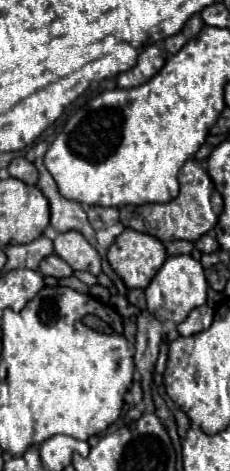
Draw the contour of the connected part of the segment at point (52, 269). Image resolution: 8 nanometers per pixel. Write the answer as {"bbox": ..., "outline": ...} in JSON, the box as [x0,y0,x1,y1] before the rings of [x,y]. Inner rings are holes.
{"bbox":[40,255,72,279],"outline":[[[48,255],[40,263],[40,273],[62,279],[62,277],[72,275],[72,267],[68,267],[68,263],[64,263],[64,259],[60,259],[58,255]]]}

